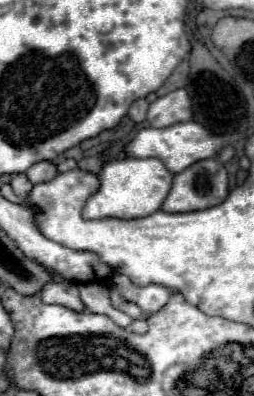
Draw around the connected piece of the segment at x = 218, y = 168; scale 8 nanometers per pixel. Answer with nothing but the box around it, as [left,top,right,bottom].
[162,158,228,212]

